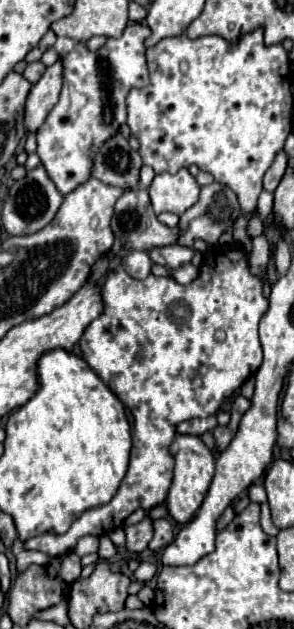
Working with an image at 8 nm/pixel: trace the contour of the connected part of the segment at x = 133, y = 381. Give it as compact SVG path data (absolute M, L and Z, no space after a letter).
M220 244L204 252L198 278L186 286L174 278L154 274L146 280L136 280L124 266L108 272L100 284L104 312L90 322L80 338L80 348L88 366L134 416L130 466L116 496L108 504L86 510L64 534L46 532L26 540L24 546L28 550L40 550L60 558L74 550L78 538L86 534L104 536L120 528L134 510L142 508L148 512L164 504L172 484L174 458L168 446L176 434L176 426L182 420L216 414L260 368L262 346L258 322L268 310L262 288L264 278L252 274L248 252L238 246Z

